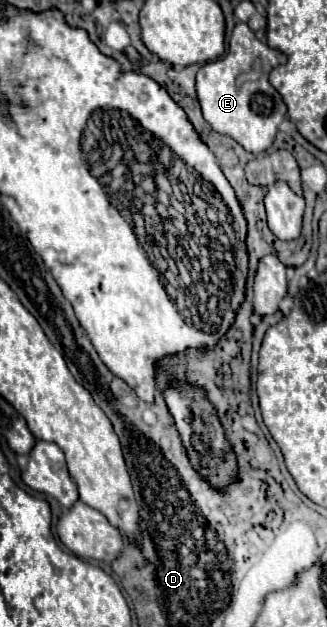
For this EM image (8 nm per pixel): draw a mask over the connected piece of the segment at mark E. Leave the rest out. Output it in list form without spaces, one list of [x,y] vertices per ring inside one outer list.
[[[236,23],[228,43],[228,53],[206,63],[196,77],[196,91],[204,119],[214,131],[232,137],[250,153],[264,153],[270,149],[278,125],[286,117],[286,103],[268,81],[270,71],[278,67],[280,61],[284,61],[280,51],[258,41],[248,25]]]

